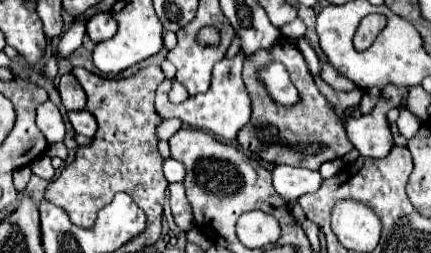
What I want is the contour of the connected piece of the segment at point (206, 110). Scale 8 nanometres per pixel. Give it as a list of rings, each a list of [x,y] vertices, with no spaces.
[[[235,55],[233,59],[221,59],[213,67],[213,79],[211,79],[209,91],[203,95],[197,95],[197,97],[189,97],[187,101],[179,103],[179,105],[169,101],[171,81],[165,79],[157,87],[157,99],[155,99],[157,113],[165,119],[179,117],[183,123],[187,123],[195,129],[203,129],[225,141],[233,141],[237,137],[237,133],[245,127],[245,123],[249,123],[249,115],[251,115],[251,101],[249,101],[249,95],[245,91],[243,79],[241,79],[241,65],[243,65],[243,59],[239,55]]]

